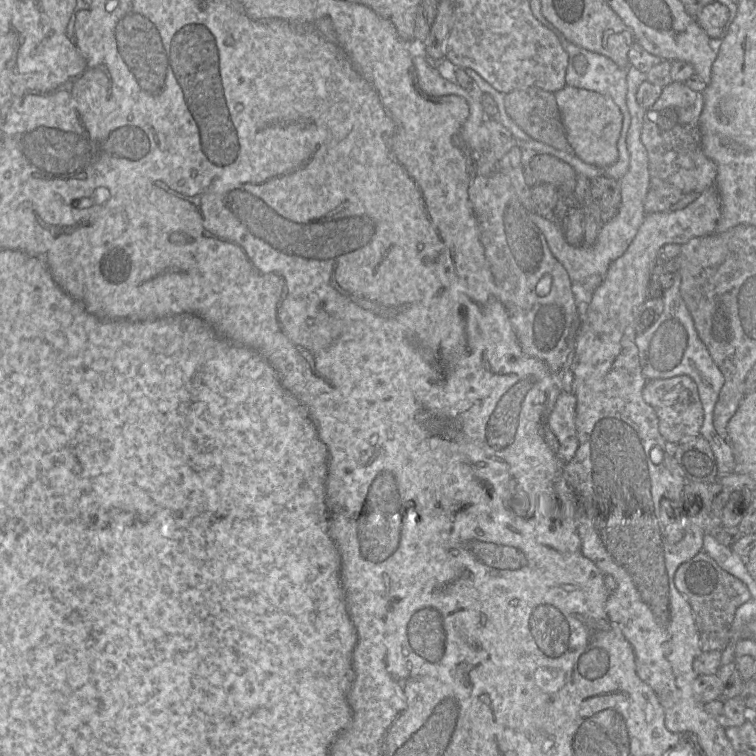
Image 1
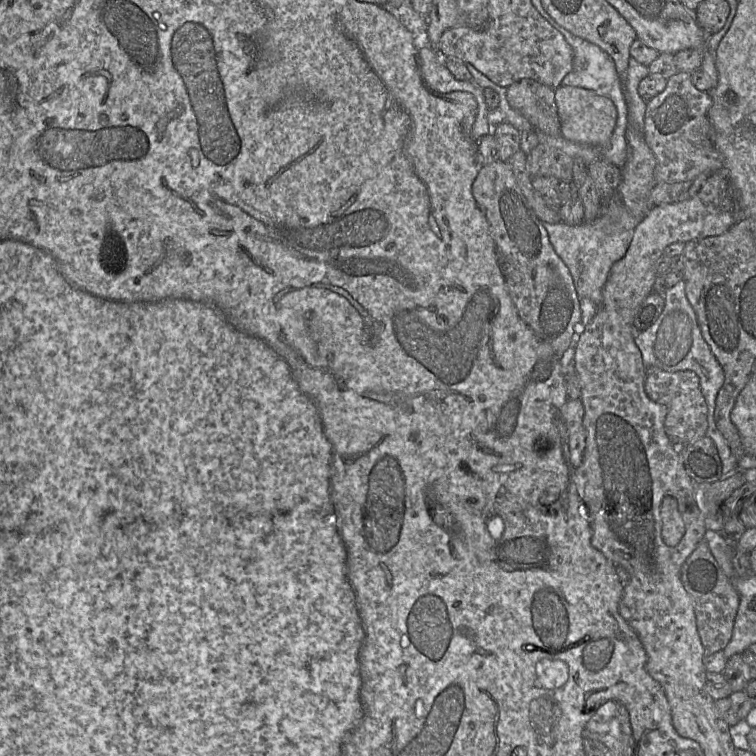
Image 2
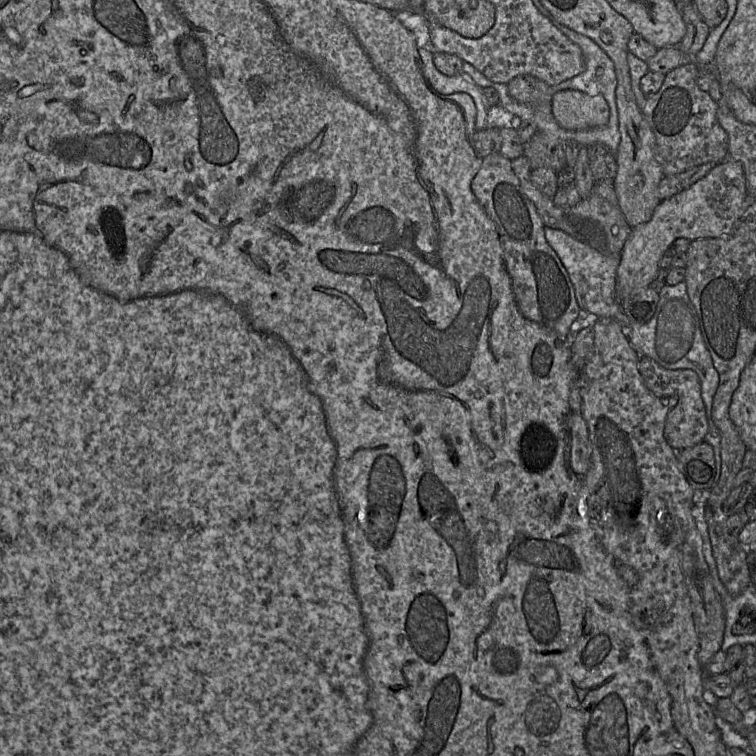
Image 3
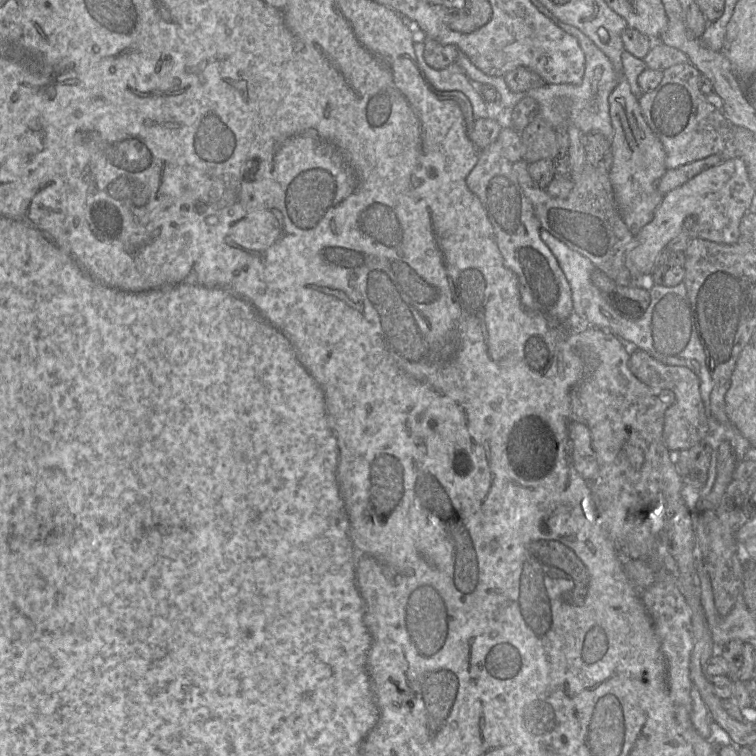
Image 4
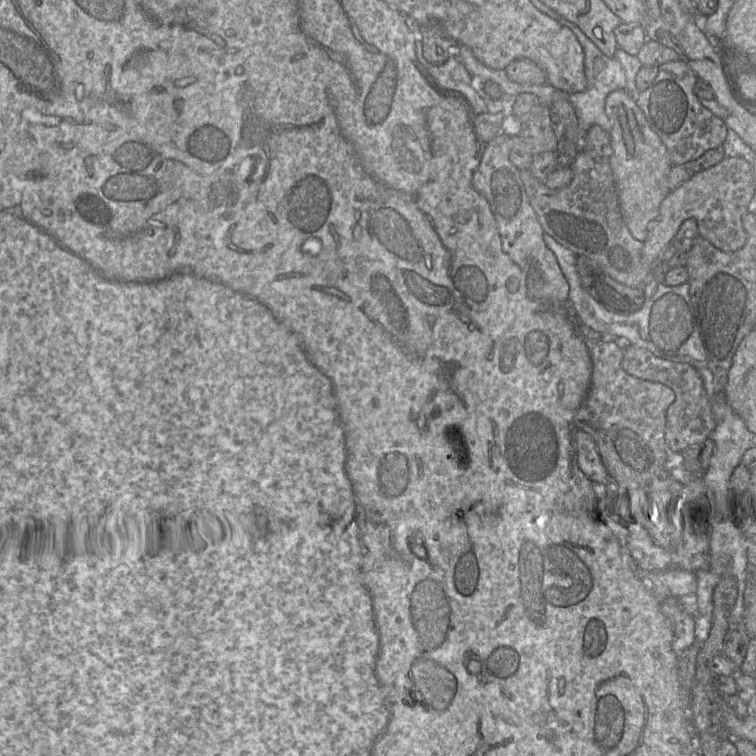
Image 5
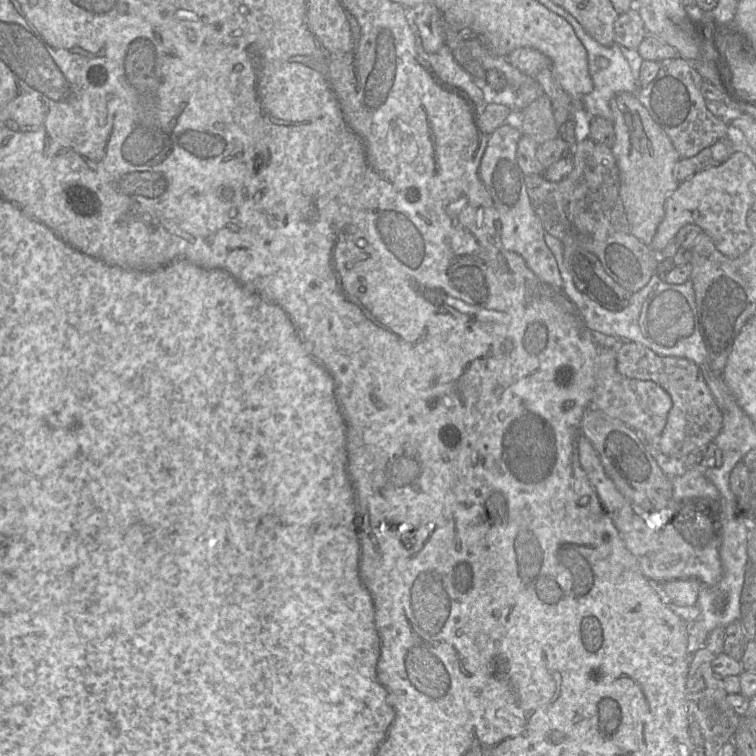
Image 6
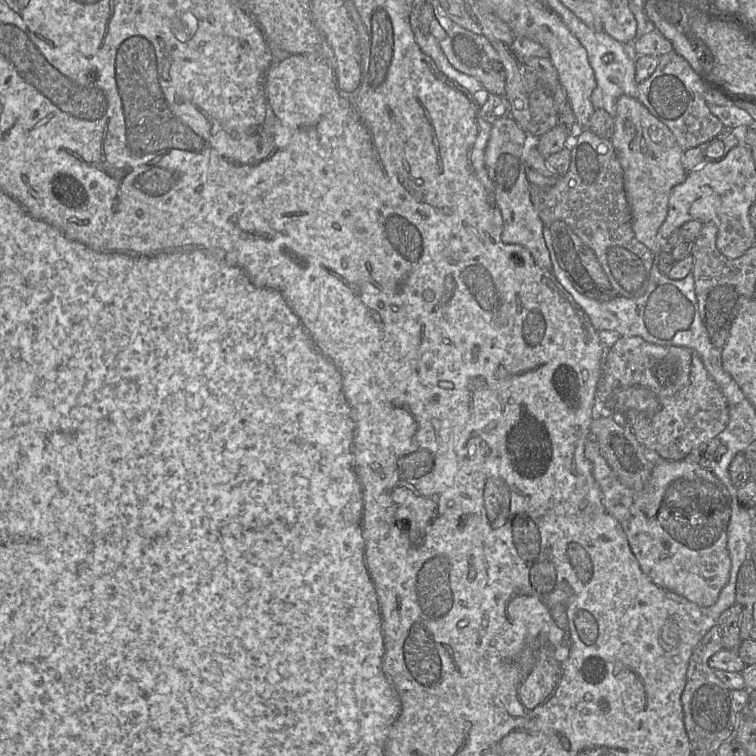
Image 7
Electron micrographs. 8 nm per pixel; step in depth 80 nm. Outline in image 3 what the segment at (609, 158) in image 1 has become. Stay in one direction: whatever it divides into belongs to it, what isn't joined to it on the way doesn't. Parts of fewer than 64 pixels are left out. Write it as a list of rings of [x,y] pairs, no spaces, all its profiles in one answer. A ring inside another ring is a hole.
[[[562,90],[552,97],[552,114],[567,130],[583,130],[604,126],[610,108],[602,95],[590,96],[578,90]]]

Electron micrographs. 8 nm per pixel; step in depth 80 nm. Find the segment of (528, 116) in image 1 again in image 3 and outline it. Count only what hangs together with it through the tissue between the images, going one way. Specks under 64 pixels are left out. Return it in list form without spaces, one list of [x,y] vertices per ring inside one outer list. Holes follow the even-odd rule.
[[[528,74],[513,78],[508,84],[509,95],[518,102],[530,104],[537,112],[552,113],[550,86]]]

